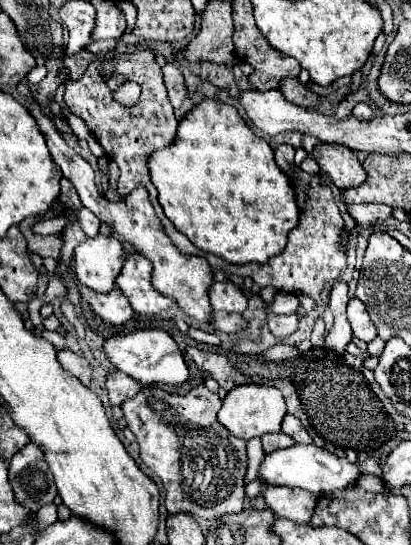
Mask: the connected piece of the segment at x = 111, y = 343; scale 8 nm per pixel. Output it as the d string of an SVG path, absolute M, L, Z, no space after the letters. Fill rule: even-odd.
M139 330L128 335L115 335L107 338L103 350L117 370L131 376L141 386L181 386L189 380L189 370L179 352L175 340L163 330Z

